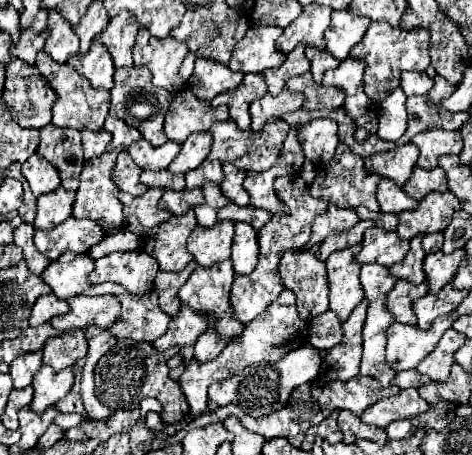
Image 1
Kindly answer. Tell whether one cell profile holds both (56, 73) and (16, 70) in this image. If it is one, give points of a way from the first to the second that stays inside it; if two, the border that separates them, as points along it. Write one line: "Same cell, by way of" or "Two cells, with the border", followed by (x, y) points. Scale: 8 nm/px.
Two cells, with the border (35, 64), (43, 74), (43, 77), (46, 77), (48, 82), (54, 87), (58, 95), (57, 102), (53, 105), (52, 123)

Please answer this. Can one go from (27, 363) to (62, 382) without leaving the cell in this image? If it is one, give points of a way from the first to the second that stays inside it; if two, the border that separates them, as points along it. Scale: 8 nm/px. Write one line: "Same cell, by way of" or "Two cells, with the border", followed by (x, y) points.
Two cells, with the border (31, 385), (34, 374), (43, 366), (43, 364)

